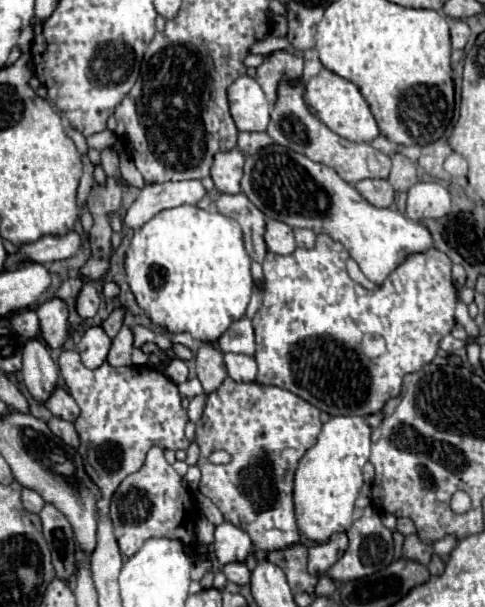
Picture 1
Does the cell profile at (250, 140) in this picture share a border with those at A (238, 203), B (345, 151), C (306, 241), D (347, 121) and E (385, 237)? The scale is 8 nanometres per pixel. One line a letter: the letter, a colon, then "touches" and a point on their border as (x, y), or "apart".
A: apart
B: touches (269, 136)
C: apart
D: apart
E: touches (258, 150)

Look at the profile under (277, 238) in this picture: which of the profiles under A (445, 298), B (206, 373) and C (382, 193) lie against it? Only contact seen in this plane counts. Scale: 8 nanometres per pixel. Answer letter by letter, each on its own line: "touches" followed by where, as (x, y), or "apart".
A: touches (282, 254)
B: apart
C: apart

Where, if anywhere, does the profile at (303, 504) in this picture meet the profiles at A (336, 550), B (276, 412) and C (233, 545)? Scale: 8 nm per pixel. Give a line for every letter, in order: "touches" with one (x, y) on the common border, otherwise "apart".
A: touches (329, 538)
B: touches (294, 481)
C: apart

